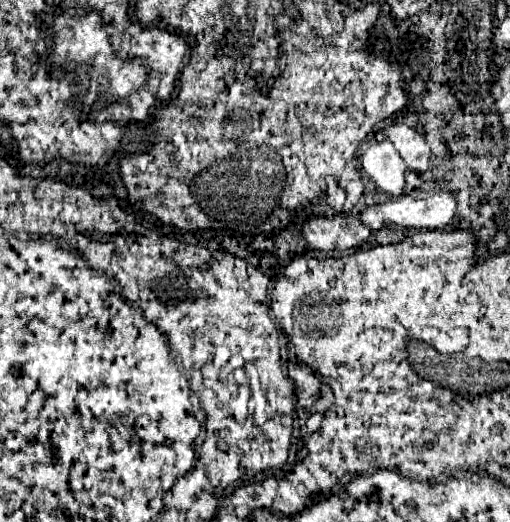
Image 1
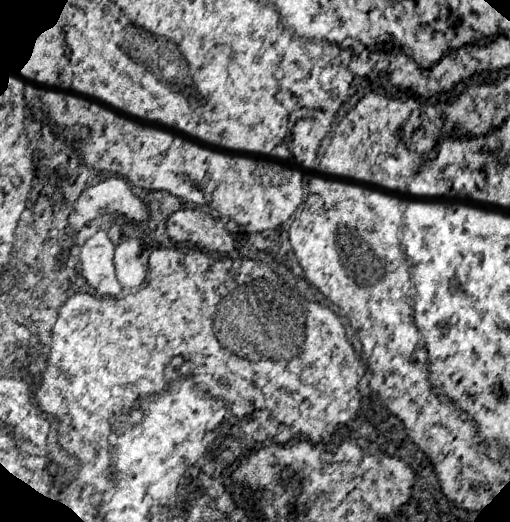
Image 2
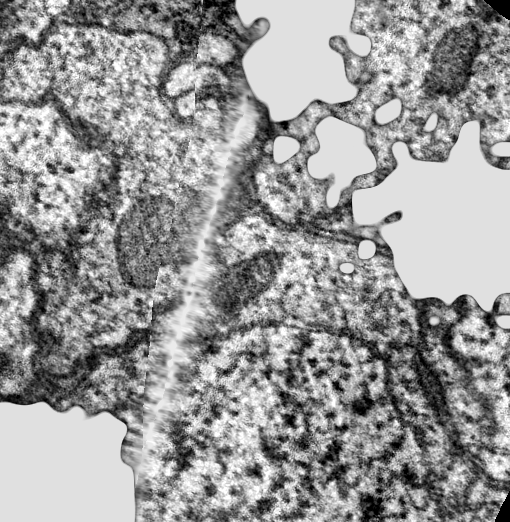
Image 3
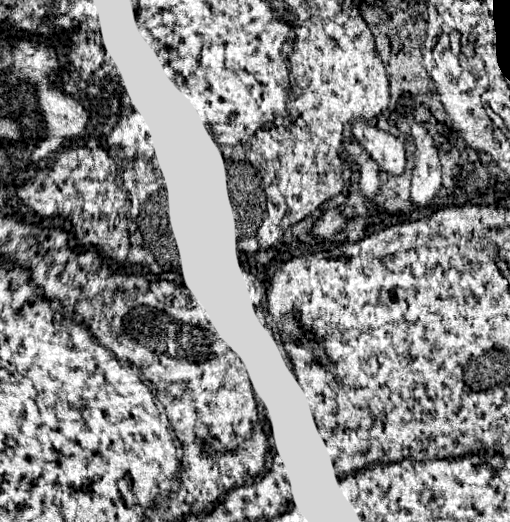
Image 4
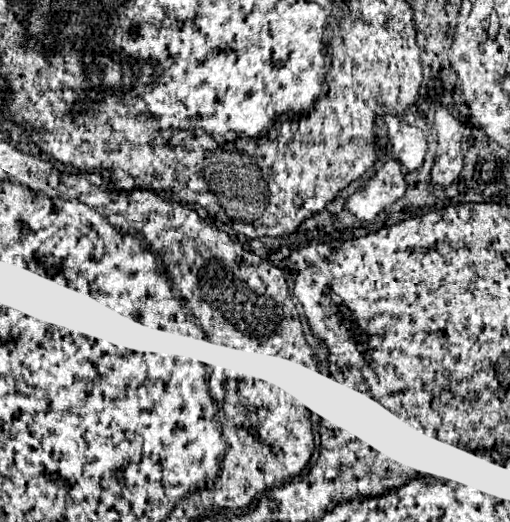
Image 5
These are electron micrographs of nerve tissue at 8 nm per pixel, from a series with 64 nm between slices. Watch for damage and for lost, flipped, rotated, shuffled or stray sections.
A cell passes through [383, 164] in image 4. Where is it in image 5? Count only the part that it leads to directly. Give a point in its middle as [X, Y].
[409, 145]

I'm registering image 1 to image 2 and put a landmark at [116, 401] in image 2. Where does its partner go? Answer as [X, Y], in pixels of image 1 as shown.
[317, 46]

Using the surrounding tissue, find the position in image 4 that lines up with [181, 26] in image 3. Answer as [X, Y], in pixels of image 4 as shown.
[408, 105]

